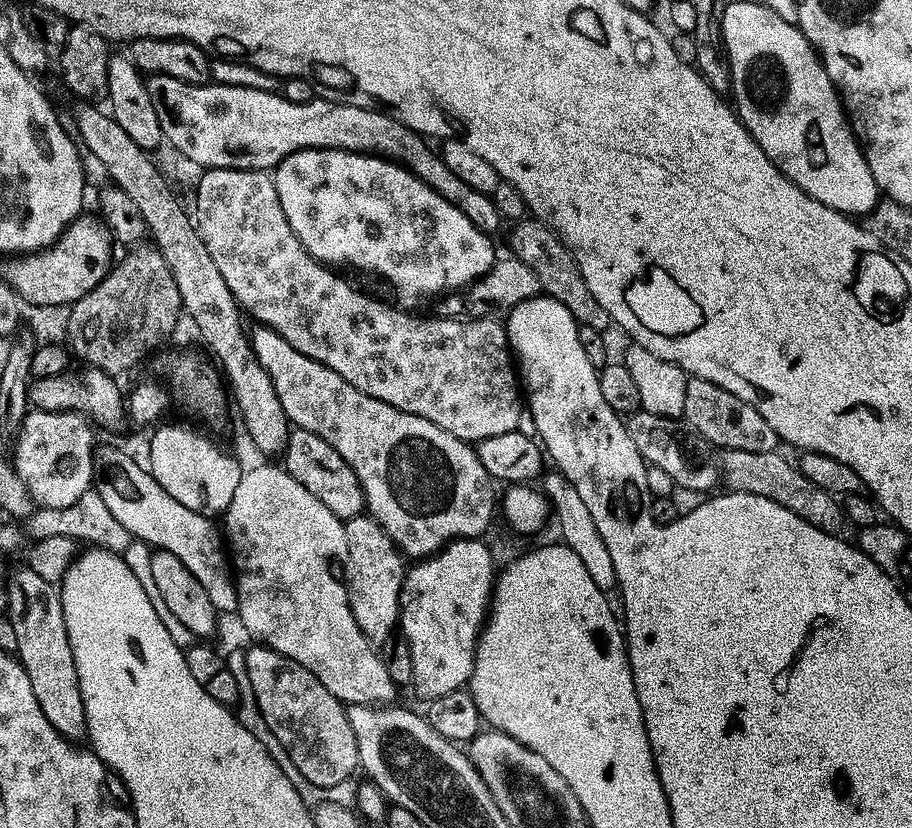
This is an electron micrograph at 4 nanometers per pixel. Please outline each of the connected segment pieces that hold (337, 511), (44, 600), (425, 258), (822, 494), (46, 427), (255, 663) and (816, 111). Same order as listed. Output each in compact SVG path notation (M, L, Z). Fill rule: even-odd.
M293 431L292 437L288 439L288 450L283 453L282 464L295 480L302 482L302 486L306 486L306 490L310 490L310 494L314 494L314 498L324 503L339 520L347 522L365 515L364 491L354 470L346 458L342 458L342 454L338 454L330 442L318 438L318 434Z
M28 566L11 569L8 577L8 610L7 619L12 619L12 636L16 639L15 651L18 653L20 665L30 674L30 686L34 686L34 694L46 718L50 718L50 726L58 730L67 740L83 741L88 735L86 722L86 706L82 702L82 686L78 682L78 666L74 662L74 650L70 646L70 634L66 630L66 614L62 606L60 588L40 578Z
M306 149L281 162L274 179L286 222L290 222L304 249L322 265L340 270L343 264L349 264L389 280L400 294L401 309L416 310L423 300L467 290L487 276L497 262L498 253L491 235L479 229L462 210L442 198L415 173L391 160L336 149Z
M742 450L724 452L718 460L723 487L733 492L754 494L758 498L770 498L770 502L786 506L790 514L798 514L802 522L810 522L810 526L818 526L818 530L831 536L840 536L846 525L843 503L826 490L814 486L814 482L801 474L793 461L791 464L780 455L779 451L770 454L746 454Z
M29 411L14 441L14 467L40 508L66 510L93 491L98 451L95 431L88 417L79 412Z
M252 646L247 649L246 670L249 674L250 685L257 698L257 704L261 708L261 714L266 718L266 726L282 742L286 754L290 754L290 762L298 766L302 778L319 788L333 788L349 783L352 775L360 768L360 751L358 750L358 738L354 736L354 726L350 726L348 708L306 666L298 666L290 658L278 654L274 650L263 646Z
M758 2L753 3L753 8L743 8L740 4L729 3L724 9L724 47L726 49L726 59L732 70L730 96L734 101L734 111L740 117L740 122L745 130L751 134L754 142L764 151L766 158L770 158L772 165L790 182L797 184L803 192L810 194L810 198L822 202L822 206L826 206L835 212L841 212L842 215L849 218L867 218L871 216L872 211L875 210L882 199L881 190L876 185L870 166L867 165L867 159L864 157L860 142L852 132L852 125L848 123L848 117L844 111L844 101L841 100L840 93L837 92L830 74L824 69L823 60L820 59L816 49L804 37L804 33L800 31L799 27L796 24L786 22L781 16L774 14L768 8L764 8Z

